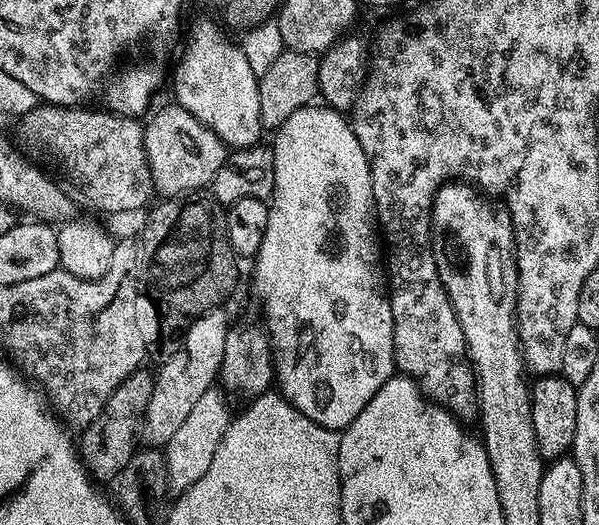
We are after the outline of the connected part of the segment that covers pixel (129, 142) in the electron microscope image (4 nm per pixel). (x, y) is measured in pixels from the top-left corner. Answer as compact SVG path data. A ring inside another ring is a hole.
M40 103L17 122L17 144L27 154L39 153L55 161L66 172L67 179L76 188L82 189L83 199L92 208L102 213L145 210L156 190L146 158L143 122L136 117L121 117L119 113L109 112L102 107L90 108L94 107Z

